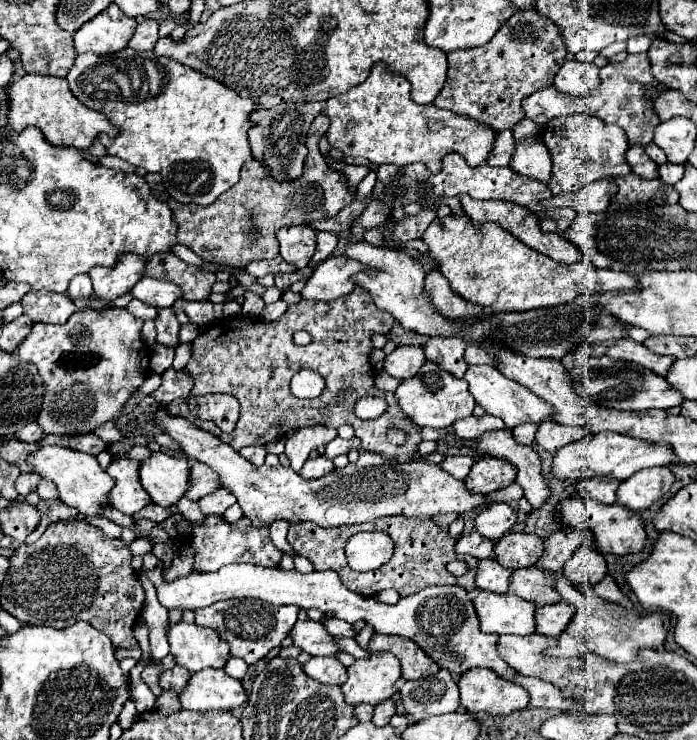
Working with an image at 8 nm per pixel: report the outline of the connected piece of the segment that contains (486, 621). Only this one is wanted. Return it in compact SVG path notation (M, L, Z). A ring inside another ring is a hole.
M482 590L478 592L474 606L484 632L516 636L528 636L536 632L534 602L526 602L514 594L494 594Z

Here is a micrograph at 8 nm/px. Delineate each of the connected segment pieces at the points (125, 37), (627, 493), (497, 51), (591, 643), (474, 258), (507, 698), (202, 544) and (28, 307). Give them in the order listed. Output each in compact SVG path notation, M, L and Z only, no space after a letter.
M110 4L104 12L94 16L74 34L74 48L78 54L112 54L124 50L136 30L136 20L122 14L116 4Z
M646 468L624 480L618 488L618 504L632 510L646 510L658 502L674 484L668 468Z
M518 10L488 44L447 54L448 80L434 98L434 104L484 122L496 132L514 128L514 124L524 118L524 114L518 114L524 112L522 100L552 86L564 60L566 46L554 22L540 16L536 10Z
M554 572L554 588L562 596L566 604L572 604L576 608L576 614L572 616L572 622L558 638L558 646L546 650L548 656L558 658L572 658L586 652L598 652L600 656L612 660L612 662L630 662L640 648L662 648L664 638L670 630L670 616L662 612L652 614L638 614L636 610L626 610L620 604L612 604L594 592L578 590L574 582L570 582L562 572Z
M468 216L436 218L426 230L424 242L430 248L428 256L440 264L440 272L450 280L452 290L468 302L492 308L494 312L526 312L566 304L582 294L638 286L638 278L624 272L600 270L586 258L576 264L554 262L548 256L526 248L498 224L474 224Z
M474 668L460 676L460 704L472 714L506 716L524 710L530 694L514 682L498 678L492 670Z
M206 516L204 526L192 526L190 546L196 550L194 566L200 570L218 570L232 562L250 562L250 564L262 564L262 566L278 566L282 552L272 544L268 528L254 528L248 526L246 532L234 530L228 522L224 522L220 516Z
M30 290L22 298L24 314L28 314L34 322L44 324L64 324L74 312L74 304L66 294L54 294L46 290Z

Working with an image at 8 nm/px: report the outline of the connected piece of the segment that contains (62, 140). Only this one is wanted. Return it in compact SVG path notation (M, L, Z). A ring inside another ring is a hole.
M26 74L20 80L10 84L10 112L8 112L8 126L16 132L22 132L26 126L36 126L42 130L44 138L52 146L72 146L78 150L88 150L98 134L108 134L110 138L118 136L120 130L110 124L110 120L102 112L88 110L68 88L64 78L54 76L38 76Z

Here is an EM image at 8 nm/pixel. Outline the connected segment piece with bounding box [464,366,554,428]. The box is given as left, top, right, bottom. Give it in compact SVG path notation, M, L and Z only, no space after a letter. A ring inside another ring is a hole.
M470 366L464 380L468 382L470 394L474 396L476 404L480 404L490 416L502 418L508 428L516 428L518 424L524 424L524 422L542 424L544 420L552 420L552 416L554 416L554 410L550 410L550 406L546 406L546 402L542 402L542 398L534 398L534 394L530 394L530 390L526 390L526 386L522 386L514 380L508 380L494 366Z

